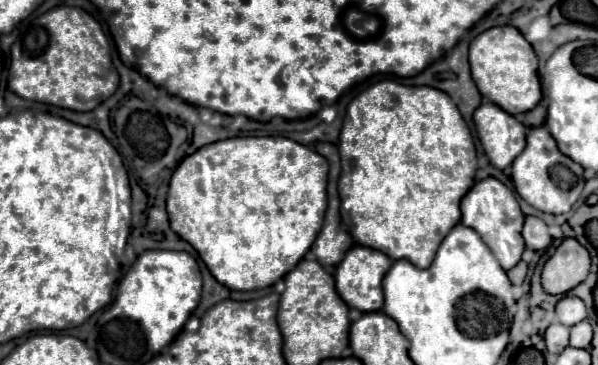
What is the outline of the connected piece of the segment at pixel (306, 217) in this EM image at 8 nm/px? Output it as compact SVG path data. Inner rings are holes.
M239 136L209 144L187 156L173 172L167 214L171 228L203 258L211 274L231 290L259 290L275 284L311 248L327 208L327 160L311 148L279 136Z

